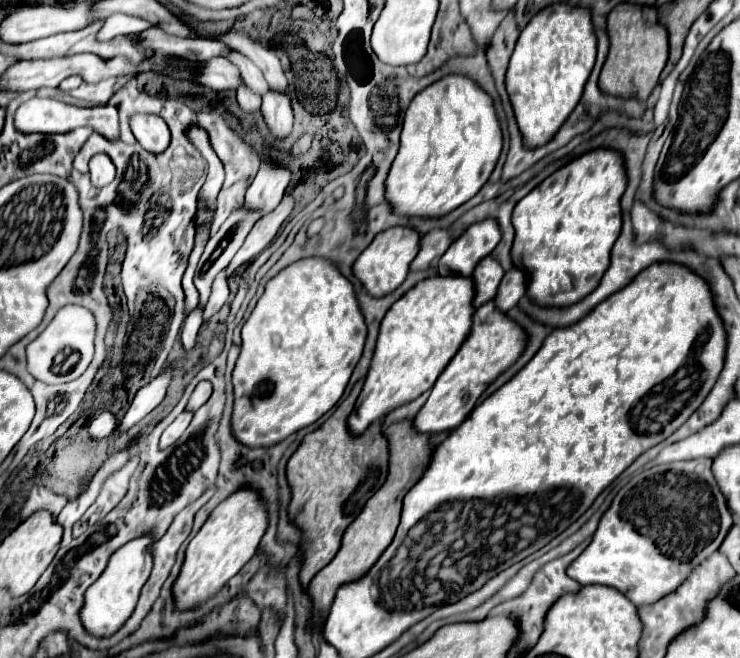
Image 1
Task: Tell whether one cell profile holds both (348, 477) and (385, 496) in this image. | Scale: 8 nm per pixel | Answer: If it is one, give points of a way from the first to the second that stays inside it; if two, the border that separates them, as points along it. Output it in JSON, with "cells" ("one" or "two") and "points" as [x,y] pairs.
{"cells":"two","points":[[343,536],[350,523],[353,523],[354,519],[358,518],[368,499],[386,482],[389,469],[389,441],[385,435]]}

